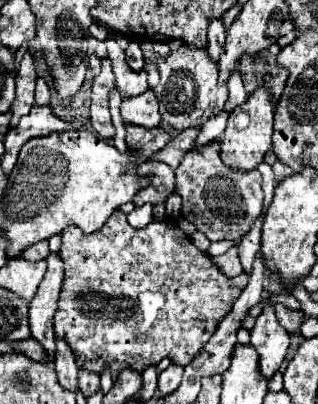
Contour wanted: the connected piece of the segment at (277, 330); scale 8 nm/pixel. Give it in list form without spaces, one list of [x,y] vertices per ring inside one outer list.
[[[265,306],[259,314],[255,328],[251,330],[251,346],[259,356],[259,370],[261,374],[271,380],[273,374],[279,370],[287,348],[289,348],[289,332],[277,322],[273,306]]]

